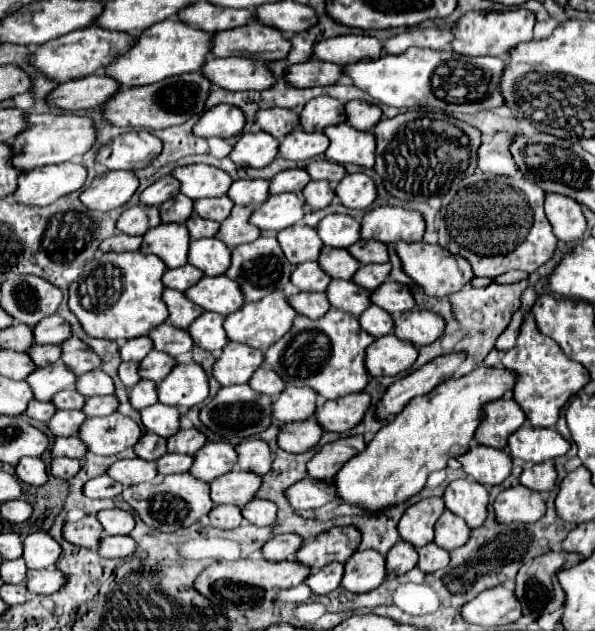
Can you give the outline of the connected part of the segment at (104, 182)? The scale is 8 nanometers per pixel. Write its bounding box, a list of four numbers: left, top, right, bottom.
[79,170,139,210]

